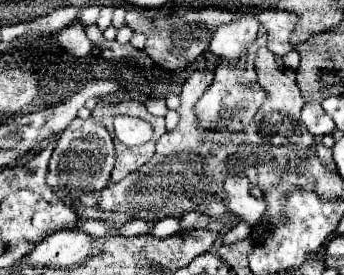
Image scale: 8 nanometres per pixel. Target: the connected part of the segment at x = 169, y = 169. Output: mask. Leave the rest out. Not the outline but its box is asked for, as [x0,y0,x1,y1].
[100,48,314,222]

